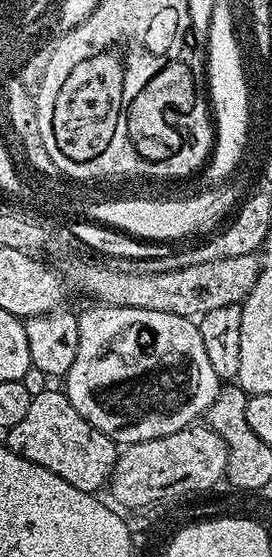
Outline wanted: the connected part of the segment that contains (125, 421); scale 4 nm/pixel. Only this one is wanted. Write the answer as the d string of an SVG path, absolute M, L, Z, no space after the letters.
M93 303L90 309L80 310L77 313L79 323L79 351L75 355L75 363L71 363L71 371L67 371L63 378L63 392L65 397L103 435L107 435L112 441L117 442L118 446L134 445L143 443L147 439L159 439L163 435L171 435L180 429L187 429L198 419L204 418L209 412L211 403L215 403L217 393L223 388L220 377L215 375L215 370L211 367L211 362L207 359L207 350L203 347L203 335L201 334L200 324L194 318L175 315L167 311L147 311L139 307L123 307L122 305L103 305Z

